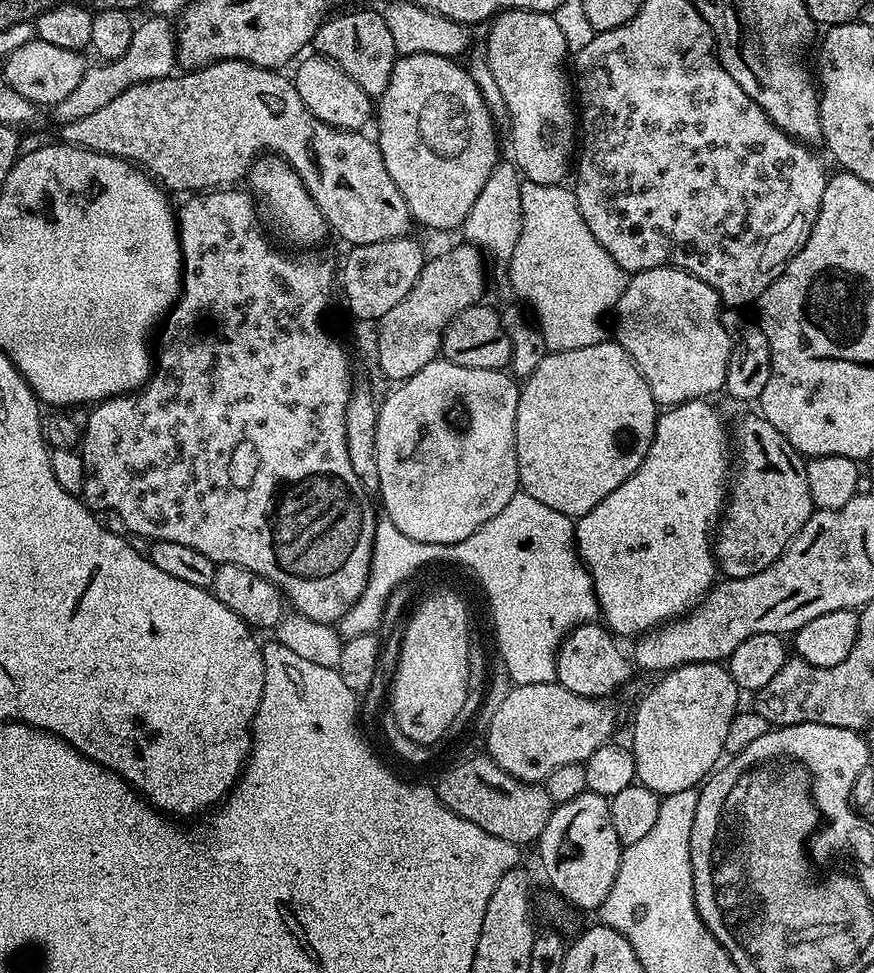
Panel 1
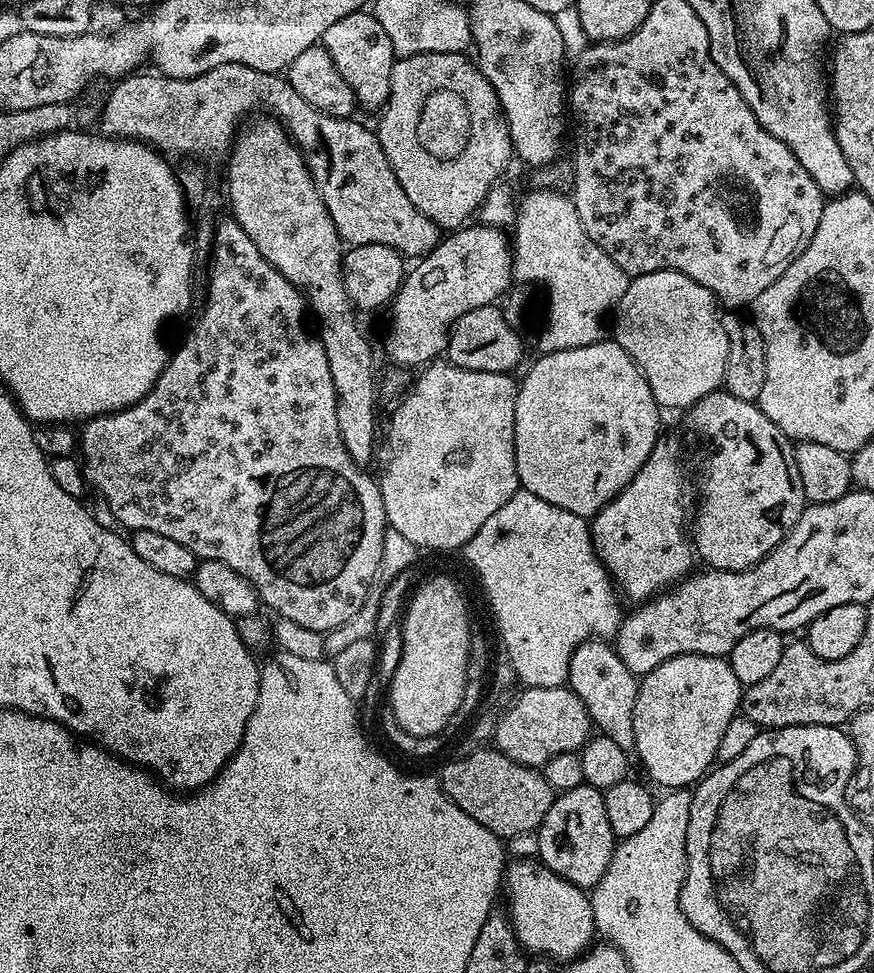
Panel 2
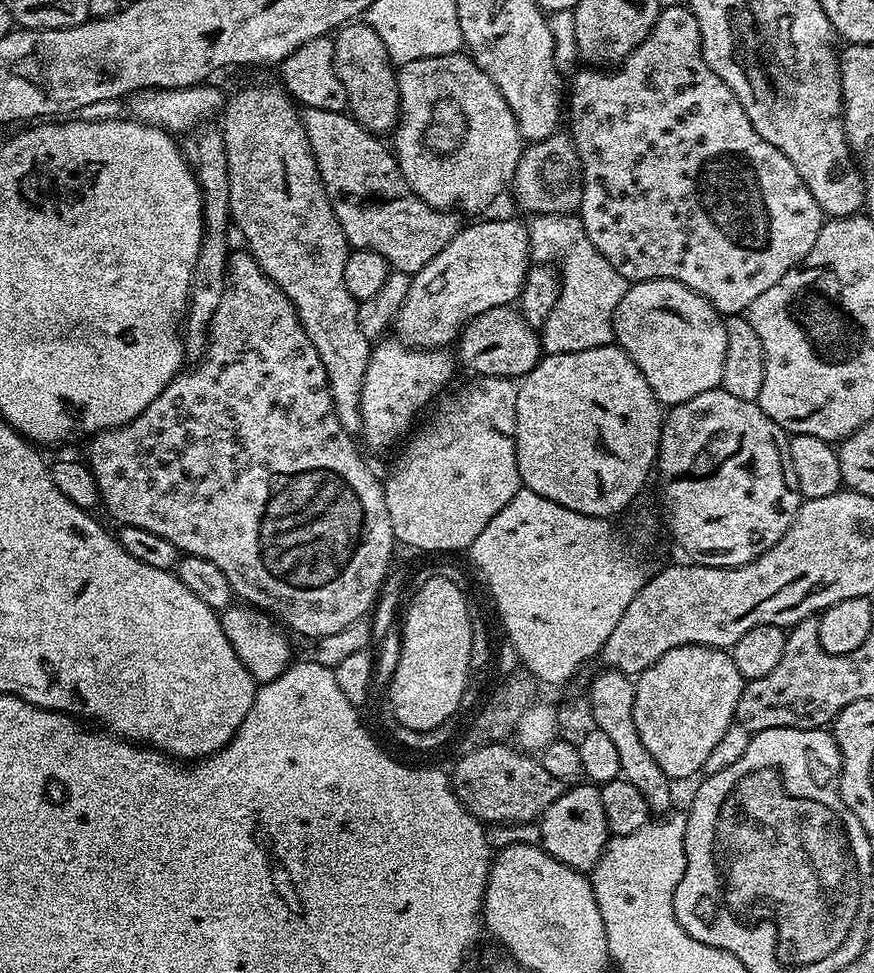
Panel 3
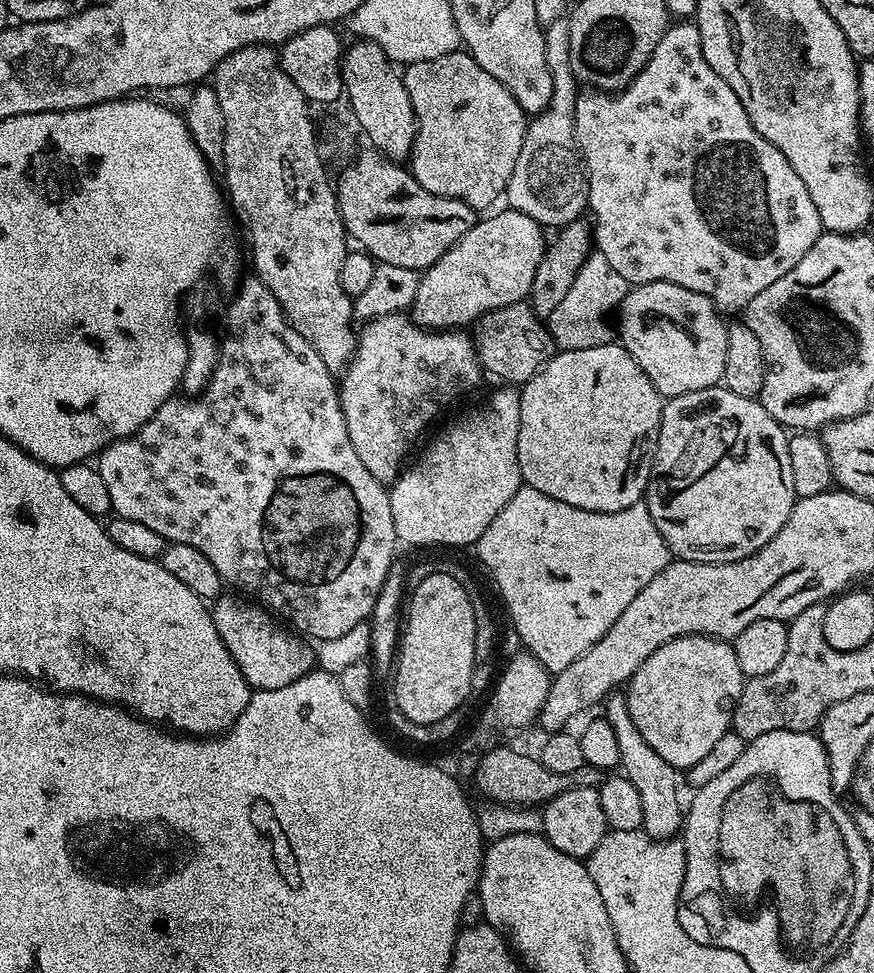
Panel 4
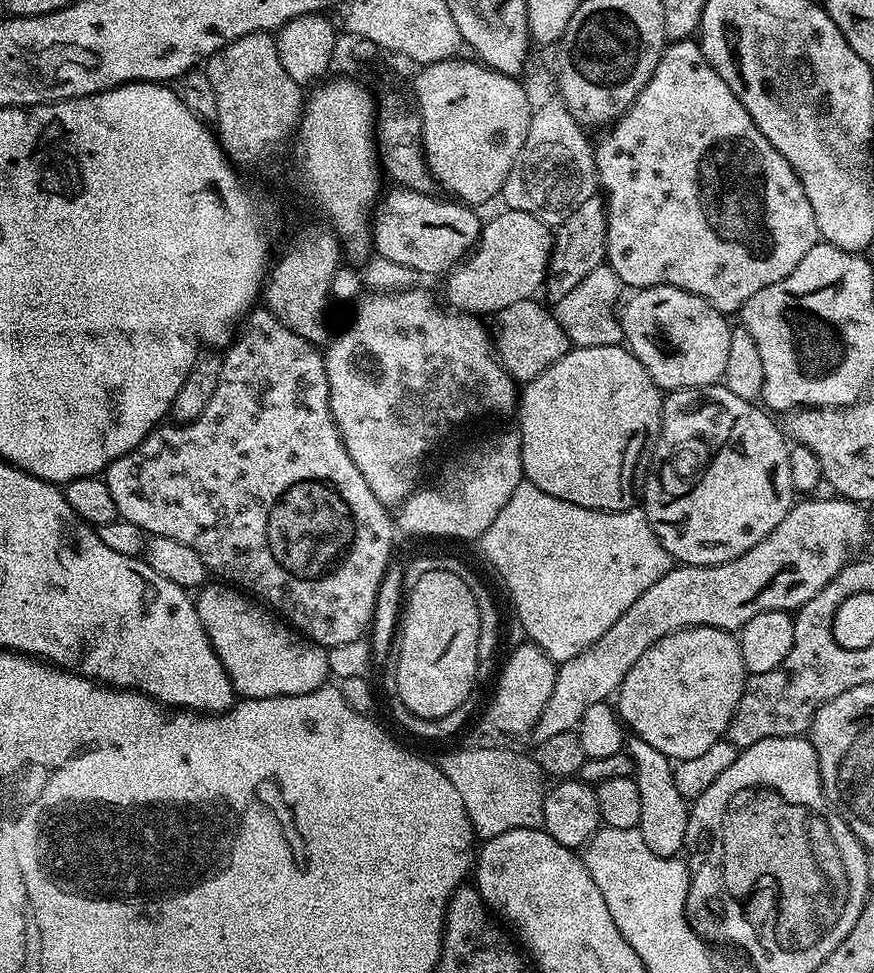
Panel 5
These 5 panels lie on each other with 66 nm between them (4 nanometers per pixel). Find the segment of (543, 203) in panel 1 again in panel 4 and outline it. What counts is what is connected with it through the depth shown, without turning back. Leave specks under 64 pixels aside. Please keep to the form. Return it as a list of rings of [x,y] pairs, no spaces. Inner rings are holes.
[[[592,254],[578,270],[566,298],[558,303],[547,318],[548,333],[557,349],[590,350],[590,346],[606,346],[614,340],[614,313],[629,290],[629,282],[599,254]]]

